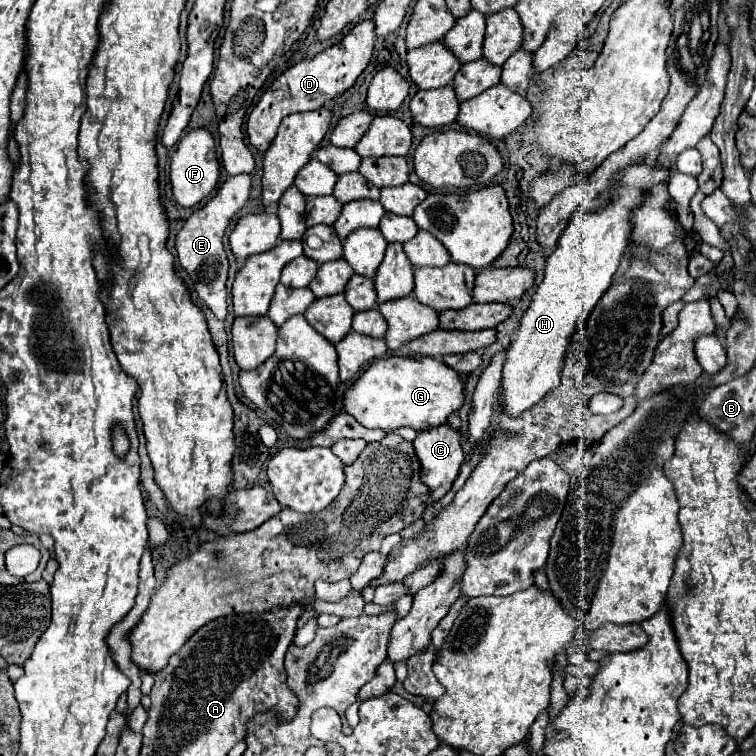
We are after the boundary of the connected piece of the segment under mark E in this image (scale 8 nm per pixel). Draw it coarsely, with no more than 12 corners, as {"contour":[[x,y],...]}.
{"contour":[[249,175],[229,177],[177,233],[199,299],[227,315],[223,235],[247,203]]}

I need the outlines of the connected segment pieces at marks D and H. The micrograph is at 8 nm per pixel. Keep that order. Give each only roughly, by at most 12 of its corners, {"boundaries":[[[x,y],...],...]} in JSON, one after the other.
{"boundaries":[[[373,21],[289,67],[247,117],[265,153],[283,117],[321,109],[365,71]],[[665,179],[575,211],[507,347],[497,405],[519,417],[559,387],[571,337],[621,265],[629,211]]]}

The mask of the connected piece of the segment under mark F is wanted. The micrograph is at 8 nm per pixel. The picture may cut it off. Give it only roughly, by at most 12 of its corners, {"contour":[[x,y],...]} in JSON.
{"contour":[[193,129],[171,157],[173,199],[195,207],[215,191],[209,131]]}

